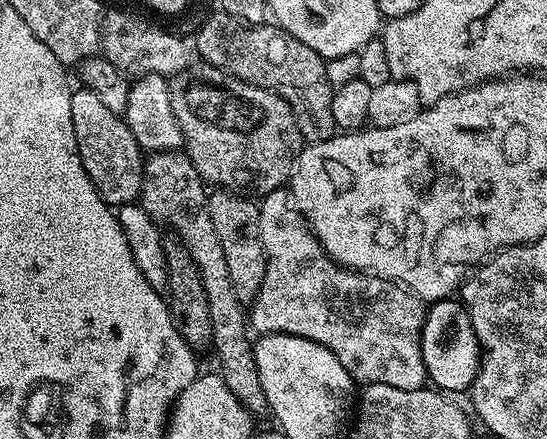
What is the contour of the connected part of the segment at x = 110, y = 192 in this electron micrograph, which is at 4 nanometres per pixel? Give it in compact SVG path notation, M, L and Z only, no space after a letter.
M81 86L70 93L72 98L72 130L76 130L76 146L80 154L80 162L88 174L88 178L96 186L100 198L106 204L133 204L142 194L142 165L144 153L132 138L132 130L128 130L122 116L112 114L92 90Z

